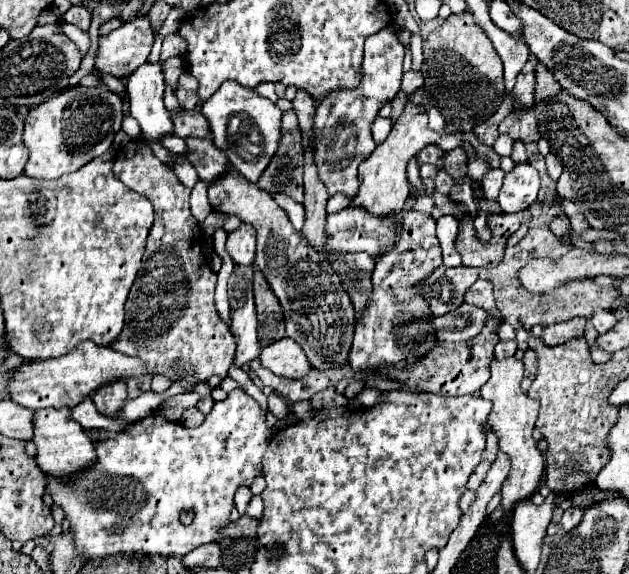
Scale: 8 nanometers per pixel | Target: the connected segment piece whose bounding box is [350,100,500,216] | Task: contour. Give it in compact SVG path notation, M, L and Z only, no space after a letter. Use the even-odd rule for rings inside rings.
M406 100L406 106L400 114L400 118L394 122L388 138L376 146L376 150L360 162L360 190L356 198L351 200L352 206L364 206L372 214L388 214L388 212L400 212L404 208L404 202L410 194L410 184L408 184L408 162L426 146L426 144L436 144L442 150L454 150L456 146L464 144L466 140L488 160L493 168L500 168L500 156L494 152L493 148L482 146L474 134L436 134L428 128L428 116L426 116L426 104L416 104L412 100Z

